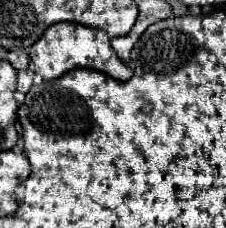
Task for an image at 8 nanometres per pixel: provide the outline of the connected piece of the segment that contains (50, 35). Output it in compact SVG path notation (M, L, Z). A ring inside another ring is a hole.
M57 23L51 25L37 43L33 43L31 51L31 67L37 75L41 75L45 81L53 81L63 77L65 73L73 69L93 69L99 73L105 73L107 77L115 81L129 81L133 77L133 71L125 67L125 63L117 57L109 43L109 35L101 33L101 29L89 29L85 25L73 25L73 23Z

